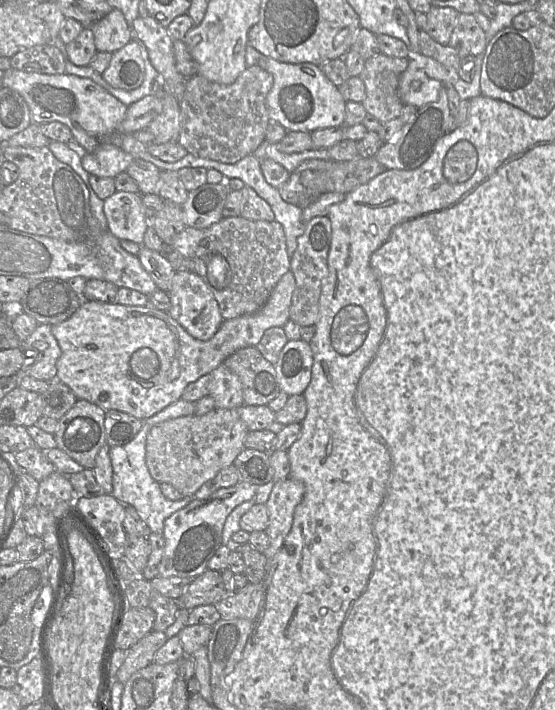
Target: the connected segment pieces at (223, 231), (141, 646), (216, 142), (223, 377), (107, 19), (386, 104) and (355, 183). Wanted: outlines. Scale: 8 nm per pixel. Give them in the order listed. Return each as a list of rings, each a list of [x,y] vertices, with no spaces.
[[[224,217],[204,230],[193,260],[195,272],[213,293],[224,320],[260,310],[280,278],[290,270],[283,226],[277,222]]]
[[[152,630],[126,652],[126,658],[116,675],[123,685],[137,671],[153,663],[154,655],[165,644],[165,632]]]
[[[258,64],[247,67],[229,85],[212,82],[196,74],[187,78],[180,99],[180,134],[178,143],[196,157],[233,164],[253,152],[265,141],[270,122],[266,97],[273,86],[273,76]]]
[[[224,364],[219,365],[209,375],[208,395],[214,399],[215,408],[232,409],[245,405],[240,379]]]
[[[113,8],[102,19],[93,22],[90,28],[98,52],[114,53],[133,39],[133,30],[129,27],[124,14],[118,9]]]
[[[382,53],[366,60],[364,69],[360,74],[366,88],[366,98],[362,102],[368,114],[384,123],[401,115],[404,104],[398,93],[401,74],[406,70],[409,58],[397,58]]]
[[[357,157],[351,161],[311,158],[303,161],[295,171],[290,173],[287,182],[277,189],[284,201],[304,209],[321,195],[328,192],[339,192],[347,195],[385,170],[386,168],[374,157]]]

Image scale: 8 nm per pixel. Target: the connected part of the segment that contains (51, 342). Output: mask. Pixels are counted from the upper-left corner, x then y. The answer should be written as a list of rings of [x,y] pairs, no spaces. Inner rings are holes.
[[[38,324],[34,332],[22,341],[22,349],[31,352],[31,358],[35,358],[26,371],[29,375],[39,380],[57,380],[56,363],[61,356],[58,341],[52,334],[51,325]]]

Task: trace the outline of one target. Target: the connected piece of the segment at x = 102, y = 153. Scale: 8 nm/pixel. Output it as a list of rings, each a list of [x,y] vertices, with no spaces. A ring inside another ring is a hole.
[[[103,142],[93,152],[83,153],[82,166],[89,174],[115,178],[125,172],[133,160],[134,157],[121,147]]]

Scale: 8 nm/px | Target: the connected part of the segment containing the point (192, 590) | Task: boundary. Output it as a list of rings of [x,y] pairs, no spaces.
[[[206,570],[190,582],[176,602],[179,609],[190,611],[201,605],[216,605],[225,595],[221,572]]]

